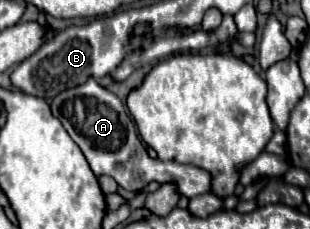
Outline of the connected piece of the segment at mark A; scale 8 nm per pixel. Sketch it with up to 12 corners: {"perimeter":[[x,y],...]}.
{"perimeter":[[96,78],[50,100],[96,176],[124,190],[174,182],[188,198],[208,170],[152,160],[118,96]]}

